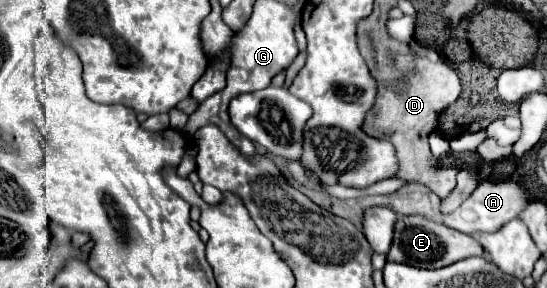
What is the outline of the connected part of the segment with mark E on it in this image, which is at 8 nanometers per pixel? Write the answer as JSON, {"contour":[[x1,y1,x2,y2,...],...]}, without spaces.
{"contour":[[400,216,394,226,394,240,386,256,388,262,400,262,414,268,444,268,468,256,484,256,482,246,468,234,452,230,444,224,426,220,422,216]]}

